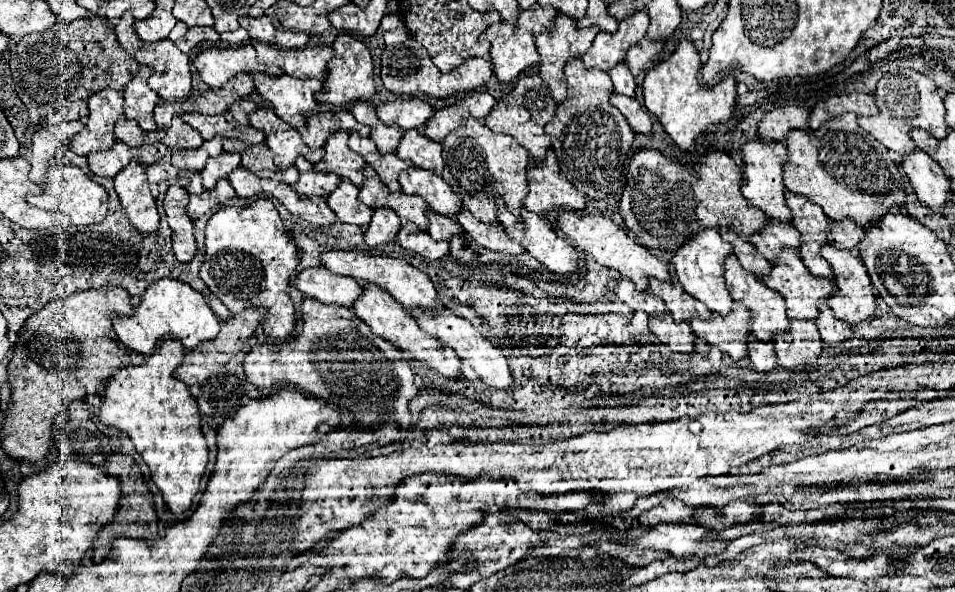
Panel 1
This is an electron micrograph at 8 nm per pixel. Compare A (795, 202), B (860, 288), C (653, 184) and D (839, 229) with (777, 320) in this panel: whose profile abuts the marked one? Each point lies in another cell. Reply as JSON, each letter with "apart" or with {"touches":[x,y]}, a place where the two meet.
{"A":"apart","B":"apart","C":"apart","D":"apart"}

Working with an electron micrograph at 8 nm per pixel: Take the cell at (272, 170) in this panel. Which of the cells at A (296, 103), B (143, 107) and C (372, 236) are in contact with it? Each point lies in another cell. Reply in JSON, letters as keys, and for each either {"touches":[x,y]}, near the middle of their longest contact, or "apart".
{"A":"apart","B":"apart","C":"apart"}

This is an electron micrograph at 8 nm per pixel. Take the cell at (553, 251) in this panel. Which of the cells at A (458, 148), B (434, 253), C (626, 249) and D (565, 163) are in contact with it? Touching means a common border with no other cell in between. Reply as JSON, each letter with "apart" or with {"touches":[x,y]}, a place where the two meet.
{"A":{"touches":[508,210]},"B":"apart","C":{"touches":[566,237]},"D":"apart"}

